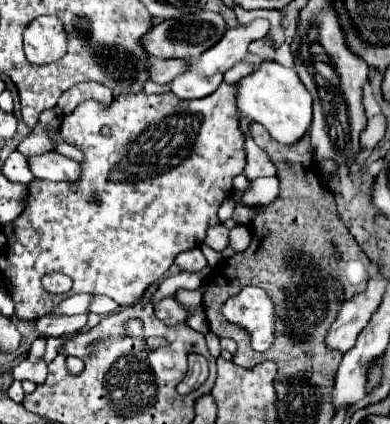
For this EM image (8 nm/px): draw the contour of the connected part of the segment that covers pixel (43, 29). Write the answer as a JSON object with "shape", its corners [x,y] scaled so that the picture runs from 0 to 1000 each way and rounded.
{"shape":[[[97,40],[62,73],[62,120],[77,149],[138,149],[169,125],[169,78],[149,40]]]}

